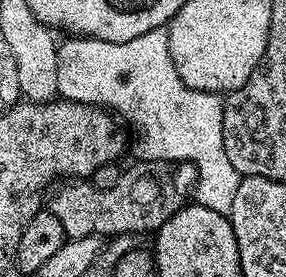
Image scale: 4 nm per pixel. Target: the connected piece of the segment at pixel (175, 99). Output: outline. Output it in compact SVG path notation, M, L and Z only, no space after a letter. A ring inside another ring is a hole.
M156 28L147 30L147 34L139 34L139 38L131 38L131 42L62 39L57 45L57 96L63 100L91 104L94 108L104 108L120 117L126 125L129 123L137 131L137 152L142 161L194 164L198 175L195 181L196 203L207 206L207 210L227 214L231 210L231 202L235 202L235 190L239 190L239 182L243 177L235 170L235 166L231 166L223 146L225 106L218 93L192 89L179 78L175 63L172 62L171 50L168 49L168 36L165 28Z

